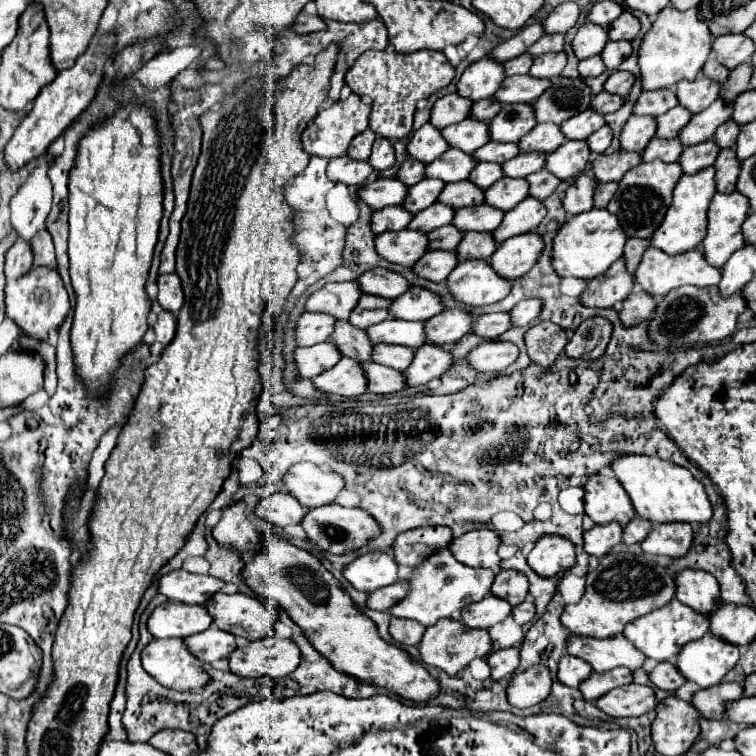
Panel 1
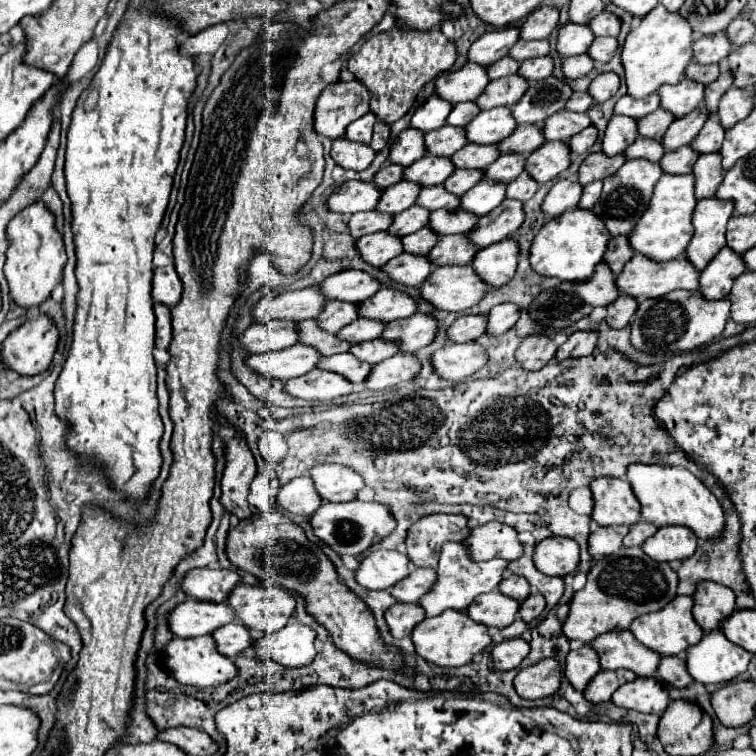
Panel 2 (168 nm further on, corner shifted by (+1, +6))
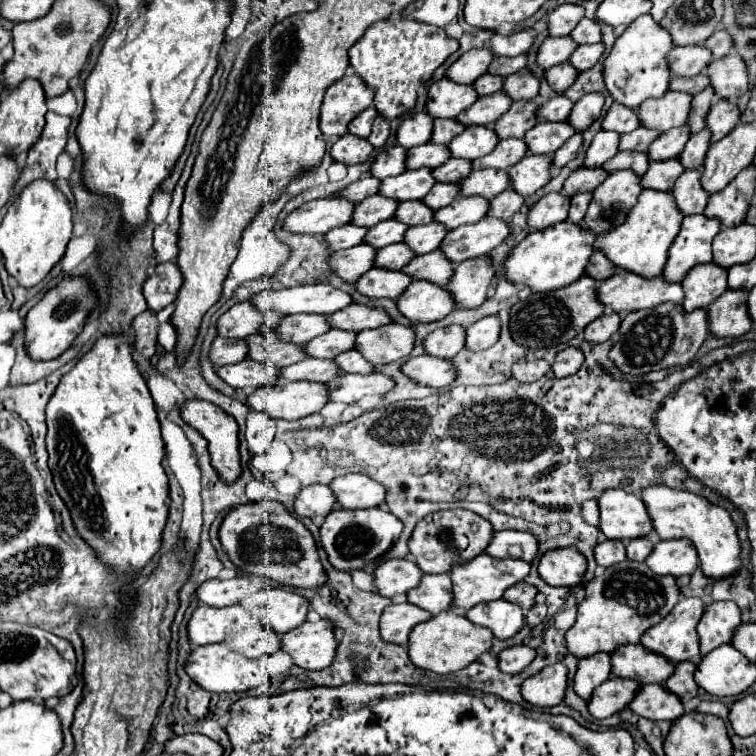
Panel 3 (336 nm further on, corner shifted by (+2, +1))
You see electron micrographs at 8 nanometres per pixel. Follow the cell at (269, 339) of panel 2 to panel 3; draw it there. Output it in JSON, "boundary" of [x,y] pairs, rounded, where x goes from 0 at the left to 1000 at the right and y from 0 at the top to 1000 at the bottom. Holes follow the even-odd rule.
{"boundary":[[[286,446],[278,462],[278,475],[286,485],[302,483],[302,480],[317,480],[325,472],[328,472],[328,454],[323,448]]]}

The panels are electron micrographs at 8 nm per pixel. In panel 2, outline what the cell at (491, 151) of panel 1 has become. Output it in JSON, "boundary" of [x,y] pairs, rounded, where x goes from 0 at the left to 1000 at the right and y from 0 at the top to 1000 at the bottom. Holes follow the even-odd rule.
{"boundary":[[[615,190],[597,206],[602,222],[644,222],[660,206],[657,193],[634,193],[634,190]]]}

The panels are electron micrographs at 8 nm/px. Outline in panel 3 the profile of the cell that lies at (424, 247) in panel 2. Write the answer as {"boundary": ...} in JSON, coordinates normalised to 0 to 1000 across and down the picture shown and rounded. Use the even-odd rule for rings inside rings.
{"boundary":[[[526,321],[526,324],[513,324],[500,329],[500,345],[497,353],[508,353],[508,356],[532,356],[534,351],[540,351],[548,343],[548,332],[537,324],[537,321]]]}

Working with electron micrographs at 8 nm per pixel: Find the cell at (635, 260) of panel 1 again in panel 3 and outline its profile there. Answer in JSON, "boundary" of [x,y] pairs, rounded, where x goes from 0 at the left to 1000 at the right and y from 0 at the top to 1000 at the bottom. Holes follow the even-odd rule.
{"boundary":[[[788,332],[788,335],[780,340],[780,351],[775,353],[775,364],[786,366],[788,372],[802,372],[810,361],[815,361],[815,351],[812,351],[810,345],[804,345],[799,335]]]}

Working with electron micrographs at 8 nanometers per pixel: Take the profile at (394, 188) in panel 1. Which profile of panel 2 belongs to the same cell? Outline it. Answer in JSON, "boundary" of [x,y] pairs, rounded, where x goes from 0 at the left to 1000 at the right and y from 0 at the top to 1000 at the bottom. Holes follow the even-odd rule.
{"boundary":[[[462,238],[443,249],[443,254],[433,262],[433,275],[438,280],[448,283],[470,283],[470,280],[485,280],[496,278],[501,267],[504,251],[491,241],[478,238]]]}

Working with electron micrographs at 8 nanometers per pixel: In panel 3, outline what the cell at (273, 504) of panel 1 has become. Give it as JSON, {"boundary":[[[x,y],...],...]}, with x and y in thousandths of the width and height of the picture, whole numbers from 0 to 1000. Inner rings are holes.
{"boundary":[[[431,642],[399,644],[389,660],[389,679],[397,684],[431,684],[444,668],[442,655]]]}

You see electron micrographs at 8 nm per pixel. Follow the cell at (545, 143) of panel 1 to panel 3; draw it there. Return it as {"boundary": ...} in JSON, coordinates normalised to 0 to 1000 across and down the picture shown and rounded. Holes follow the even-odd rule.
{"boundary":[[[667,184],[656,192],[656,197],[635,210],[627,210],[624,218],[627,224],[643,224],[643,221],[653,221],[653,224],[675,224],[677,218],[683,218],[693,205],[698,202],[698,192],[693,184]]]}

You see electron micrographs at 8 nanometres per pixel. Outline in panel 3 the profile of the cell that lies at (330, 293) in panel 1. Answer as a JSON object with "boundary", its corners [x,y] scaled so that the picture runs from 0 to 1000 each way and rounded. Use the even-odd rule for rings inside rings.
{"boundary":[[[331,398],[315,401],[304,406],[291,422],[288,422],[288,443],[320,448],[328,443],[341,440],[347,430],[370,430],[376,422],[376,414],[360,414],[360,411],[344,411]]]}

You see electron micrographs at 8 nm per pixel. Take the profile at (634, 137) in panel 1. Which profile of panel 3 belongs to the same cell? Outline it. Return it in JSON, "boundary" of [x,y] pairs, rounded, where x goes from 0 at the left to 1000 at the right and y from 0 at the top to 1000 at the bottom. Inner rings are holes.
{"boundary":[[[815,173],[788,176],[783,192],[775,200],[772,218],[775,221],[796,221],[804,210],[810,210],[817,202],[817,192],[820,192],[820,176],[815,176]]]}

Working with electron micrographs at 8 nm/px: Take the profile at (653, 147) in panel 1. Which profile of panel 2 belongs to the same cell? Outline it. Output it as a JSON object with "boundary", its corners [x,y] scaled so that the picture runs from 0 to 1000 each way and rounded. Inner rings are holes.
{"boundary":[[[843,183],[824,201],[827,209],[853,209],[853,212],[861,212],[861,214],[872,214],[877,204],[880,204],[877,190],[872,185],[858,185],[858,183]]]}

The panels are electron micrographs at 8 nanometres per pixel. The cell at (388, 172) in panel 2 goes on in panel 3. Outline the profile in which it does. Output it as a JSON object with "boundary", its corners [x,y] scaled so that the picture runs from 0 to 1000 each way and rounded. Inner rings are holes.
{"boundary":[[[481,234],[481,237],[476,237],[476,239],[460,245],[460,247],[458,247],[455,253],[450,253],[447,258],[450,258],[450,261],[458,261],[458,263],[463,263],[463,266],[468,266],[468,269],[474,269],[474,266],[489,261],[489,258],[497,258],[500,253],[503,253],[503,239],[500,239],[497,234]]]}

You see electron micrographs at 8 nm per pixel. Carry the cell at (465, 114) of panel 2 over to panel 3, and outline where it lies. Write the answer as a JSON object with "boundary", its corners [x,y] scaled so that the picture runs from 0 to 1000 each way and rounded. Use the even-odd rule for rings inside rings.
{"boundary":[[[574,157],[574,173],[571,173],[571,184],[569,187],[582,189],[582,192],[593,192],[614,171],[616,171],[616,165],[611,168],[611,163],[603,160],[603,157]]]}

